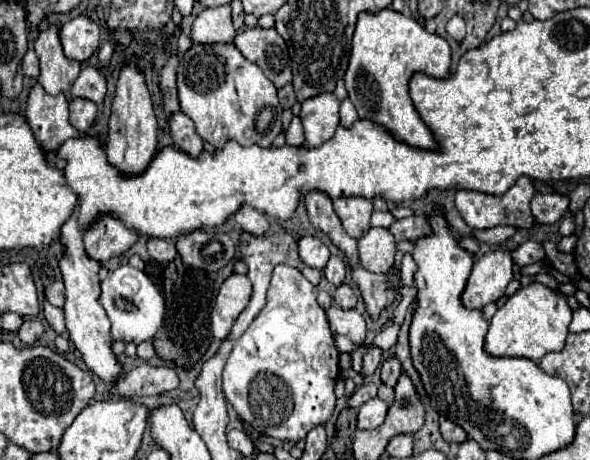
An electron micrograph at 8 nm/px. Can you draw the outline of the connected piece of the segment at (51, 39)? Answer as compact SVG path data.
M57 27L41 31L39 39L35 41L35 53L41 63L39 83L43 85L43 89L49 95L67 93L81 69L79 61L71 61L63 55Z

